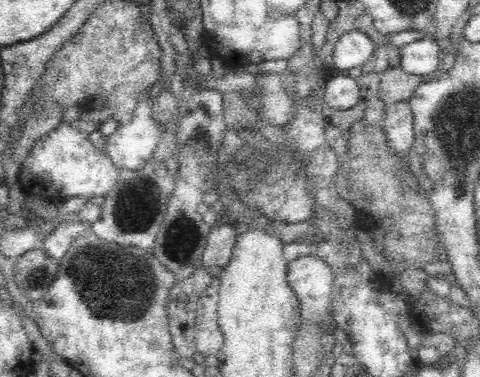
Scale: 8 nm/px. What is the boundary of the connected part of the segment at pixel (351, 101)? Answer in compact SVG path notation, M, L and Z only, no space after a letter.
M344 73L332 77L322 89L324 106L330 106L337 111L353 108L361 101L360 87L357 79Z

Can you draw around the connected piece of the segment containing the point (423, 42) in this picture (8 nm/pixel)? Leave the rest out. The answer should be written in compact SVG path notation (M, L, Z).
M424 36L399 47L401 69L408 74L426 76L436 69L442 69L441 50L443 46L432 36Z

